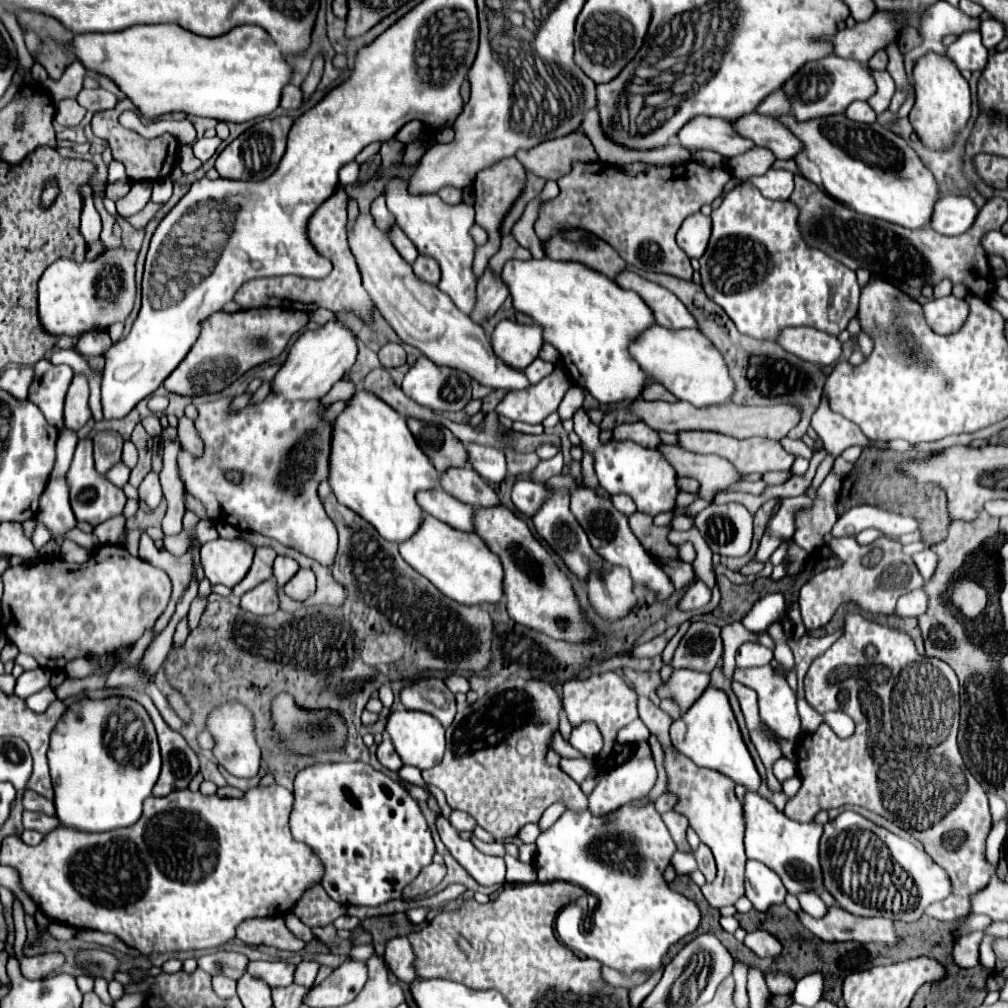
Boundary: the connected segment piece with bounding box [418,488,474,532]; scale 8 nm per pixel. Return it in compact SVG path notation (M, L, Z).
M442 488L418 494L418 502L422 510L450 524L452 528L462 532L474 532L474 506L458 502L454 496L446 494Z

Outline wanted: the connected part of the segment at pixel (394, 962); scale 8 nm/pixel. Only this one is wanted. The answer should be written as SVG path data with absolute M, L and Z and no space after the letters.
M394 938L394 940L386 942L384 958L398 980L410 984L416 978L420 978L416 972L416 964L414 964L416 954L414 954L414 948L408 942L408 938Z

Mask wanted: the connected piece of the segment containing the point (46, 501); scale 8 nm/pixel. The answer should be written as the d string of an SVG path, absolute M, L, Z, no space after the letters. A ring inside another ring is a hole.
M66 476L54 478L48 482L40 498L38 520L52 530L52 536L64 534L70 528L74 528L76 518L70 508L70 486Z

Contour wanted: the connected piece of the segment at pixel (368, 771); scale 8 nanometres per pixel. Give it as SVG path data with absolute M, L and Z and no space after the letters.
M318 762L300 770L294 780L290 830L294 840L312 846L312 850L322 858L326 866L322 886L332 900L344 906L380 906L388 900L402 898L404 888L418 878L436 852L430 828L418 802L402 784L366 762Z

